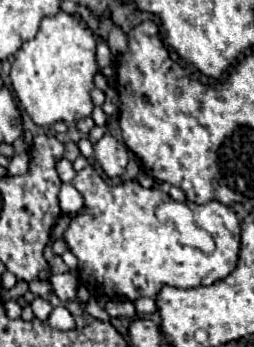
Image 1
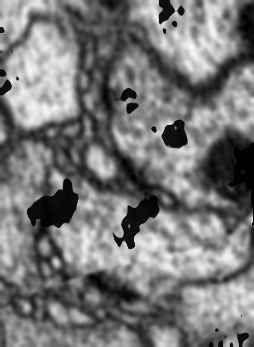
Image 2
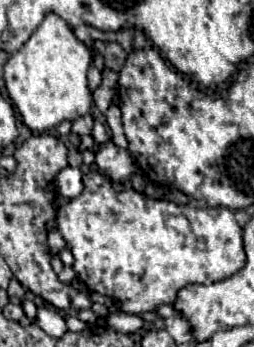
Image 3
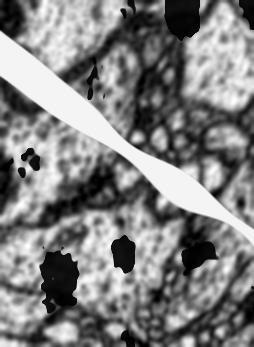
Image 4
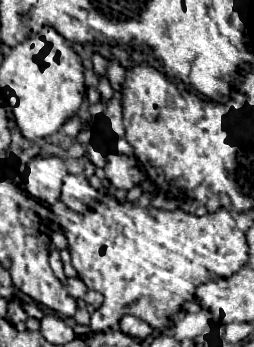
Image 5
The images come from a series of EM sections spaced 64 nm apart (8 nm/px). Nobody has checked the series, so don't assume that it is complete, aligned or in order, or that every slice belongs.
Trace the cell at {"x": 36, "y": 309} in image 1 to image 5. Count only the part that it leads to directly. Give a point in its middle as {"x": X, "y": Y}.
{"x": 55, "y": 331}

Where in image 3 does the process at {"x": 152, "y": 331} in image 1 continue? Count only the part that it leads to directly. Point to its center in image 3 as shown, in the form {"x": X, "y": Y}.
{"x": 159, "y": 346}

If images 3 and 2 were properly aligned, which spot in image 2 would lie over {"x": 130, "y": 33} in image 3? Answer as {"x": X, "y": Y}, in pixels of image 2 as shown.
{"x": 118, "y": 37}

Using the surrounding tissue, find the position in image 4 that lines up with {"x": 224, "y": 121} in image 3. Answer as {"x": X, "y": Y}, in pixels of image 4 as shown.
{"x": 18, "y": 133}

